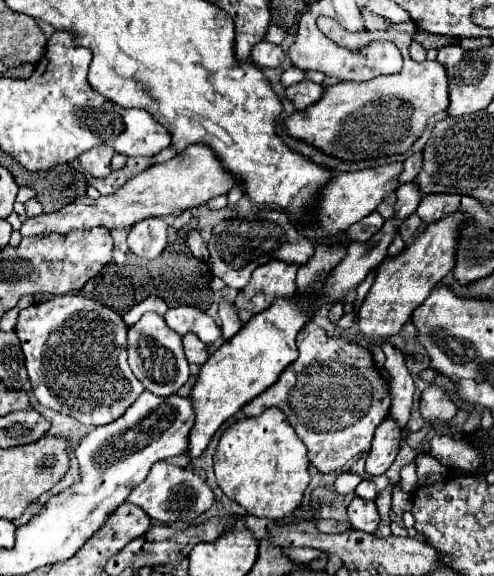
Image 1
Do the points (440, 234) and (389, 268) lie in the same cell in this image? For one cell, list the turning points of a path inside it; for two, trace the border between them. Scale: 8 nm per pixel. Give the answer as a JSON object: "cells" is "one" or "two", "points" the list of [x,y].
{"cells":"one","points":[[436,231]]}

